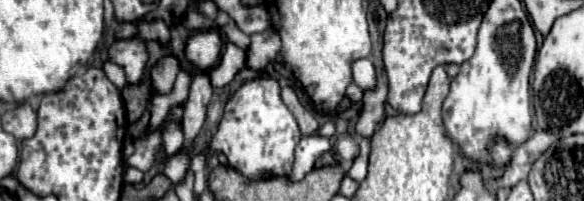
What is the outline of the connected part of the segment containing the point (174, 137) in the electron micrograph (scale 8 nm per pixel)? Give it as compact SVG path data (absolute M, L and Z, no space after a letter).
M173 108L167 118L165 130L163 130L163 142L165 142L167 156L173 156L183 144L183 130L179 126L179 120L181 120L181 108Z

